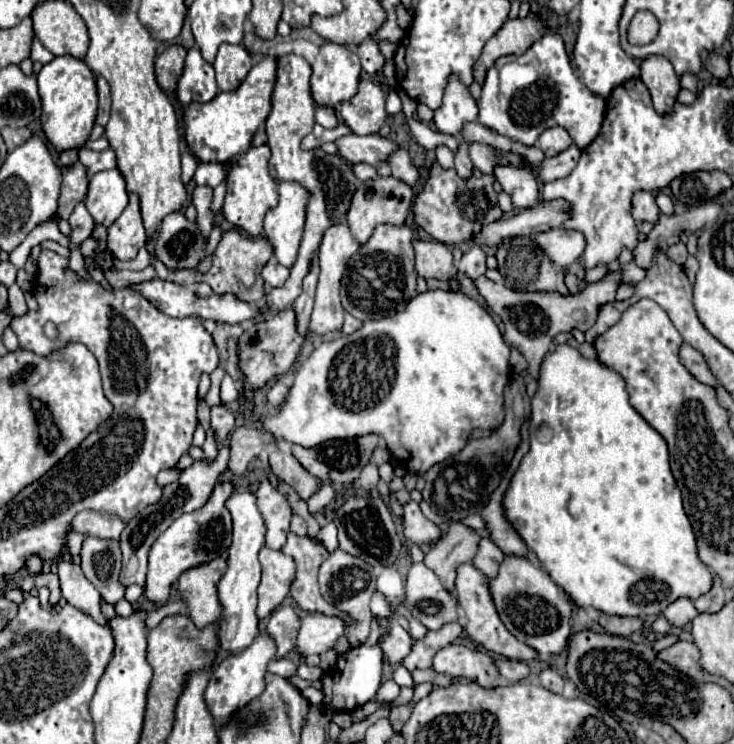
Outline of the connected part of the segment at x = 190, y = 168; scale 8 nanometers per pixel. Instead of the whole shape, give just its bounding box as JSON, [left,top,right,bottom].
[182,150,198,184]

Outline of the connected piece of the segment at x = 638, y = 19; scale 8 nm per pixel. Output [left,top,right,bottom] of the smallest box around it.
[628,11,659,45]

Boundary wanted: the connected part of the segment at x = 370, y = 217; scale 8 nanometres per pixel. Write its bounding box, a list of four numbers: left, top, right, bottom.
[348,178,414,246]

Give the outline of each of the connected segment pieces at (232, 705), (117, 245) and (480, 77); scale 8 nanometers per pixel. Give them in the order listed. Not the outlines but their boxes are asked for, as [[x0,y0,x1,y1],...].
[[204,630,276,724],[108,192,146,260],[474,14,544,84]]

